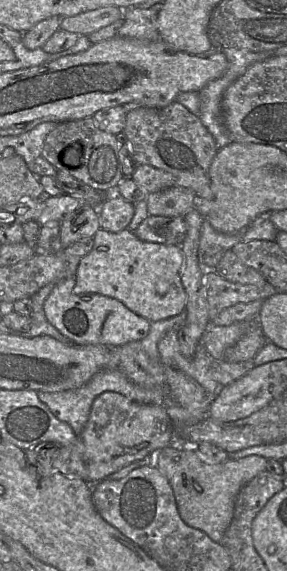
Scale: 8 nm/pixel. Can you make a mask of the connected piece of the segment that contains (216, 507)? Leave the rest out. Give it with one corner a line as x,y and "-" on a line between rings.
166,447
159,453
157,468
173,489
182,520
220,543
233,519
238,493
245,484
266,470
268,460
259,455
250,455
240,459
228,458
219,464
208,464
199,457
195,449

